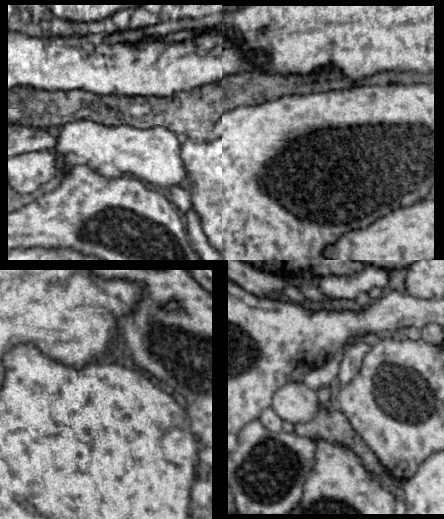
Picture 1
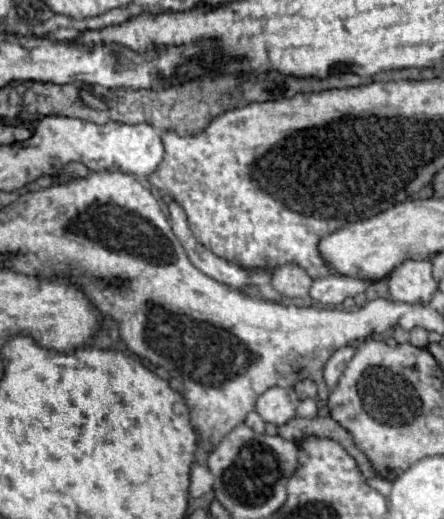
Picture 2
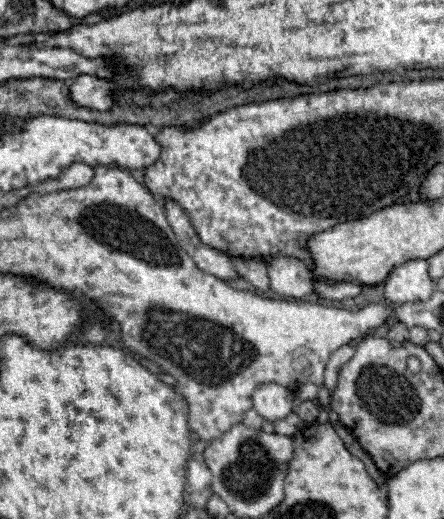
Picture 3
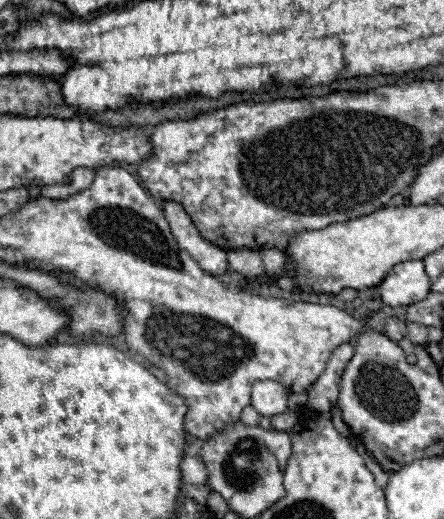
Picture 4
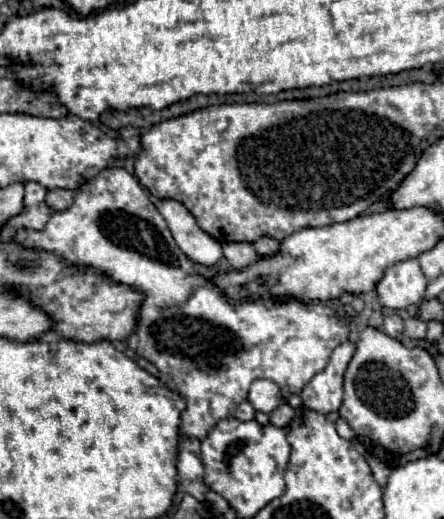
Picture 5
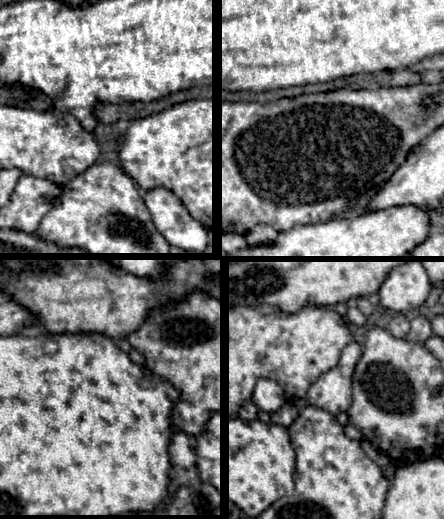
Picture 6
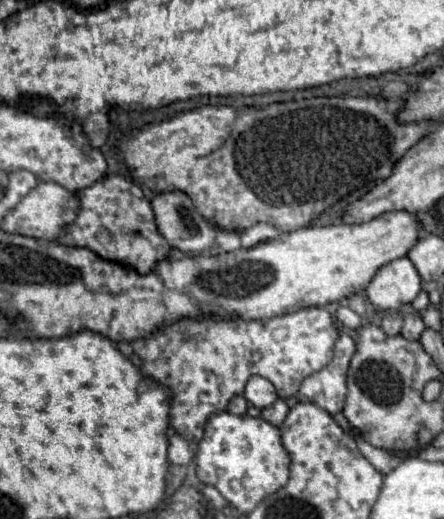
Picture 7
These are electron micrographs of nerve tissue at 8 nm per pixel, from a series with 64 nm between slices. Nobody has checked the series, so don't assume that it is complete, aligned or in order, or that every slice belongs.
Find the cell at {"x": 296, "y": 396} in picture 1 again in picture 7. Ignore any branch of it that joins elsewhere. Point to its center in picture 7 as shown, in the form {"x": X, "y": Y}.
{"x": 259, "y": 392}

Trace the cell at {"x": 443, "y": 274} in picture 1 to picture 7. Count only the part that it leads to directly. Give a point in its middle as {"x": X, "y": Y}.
{"x": 398, "y": 283}

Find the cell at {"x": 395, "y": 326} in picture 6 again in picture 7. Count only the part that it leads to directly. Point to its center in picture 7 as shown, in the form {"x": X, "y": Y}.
{"x": 393, "y": 324}

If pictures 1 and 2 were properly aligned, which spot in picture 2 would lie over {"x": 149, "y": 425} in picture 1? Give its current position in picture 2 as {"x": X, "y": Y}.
{"x": 152, "y": 415}

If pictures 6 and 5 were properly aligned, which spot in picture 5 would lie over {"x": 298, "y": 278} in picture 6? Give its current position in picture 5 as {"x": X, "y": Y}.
{"x": 291, "y": 276}

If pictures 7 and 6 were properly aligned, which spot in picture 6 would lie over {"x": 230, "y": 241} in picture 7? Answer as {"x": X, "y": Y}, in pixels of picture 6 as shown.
{"x": 229, "y": 237}

